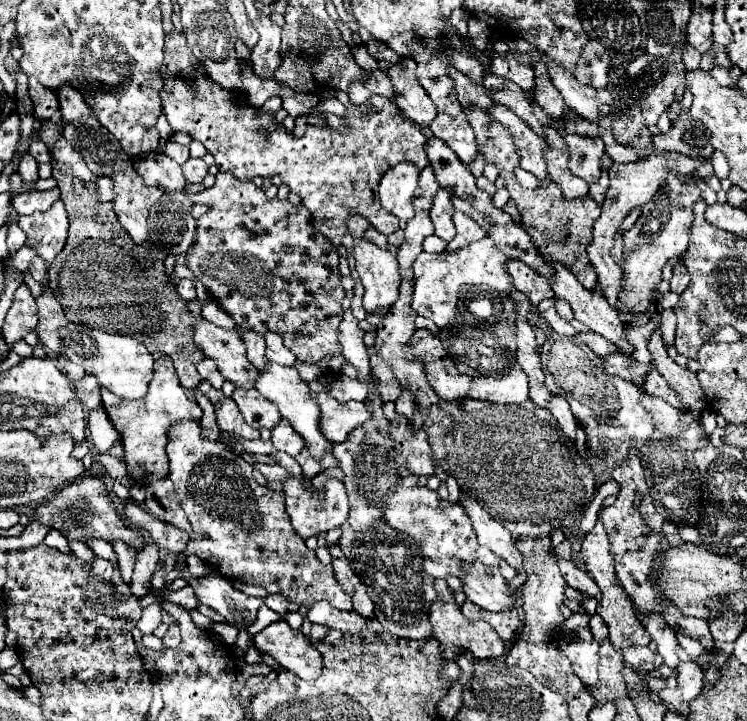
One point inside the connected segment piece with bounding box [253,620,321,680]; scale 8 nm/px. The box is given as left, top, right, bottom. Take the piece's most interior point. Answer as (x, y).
(289, 647)

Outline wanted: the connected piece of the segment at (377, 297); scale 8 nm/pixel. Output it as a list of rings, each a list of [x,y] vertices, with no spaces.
[[[355,238],[355,270],[359,274],[359,280],[363,282],[365,288],[365,296],[363,296],[363,308],[373,314],[379,308],[391,306],[395,302],[397,296],[397,288],[399,288],[399,266],[395,260],[395,254],[391,250],[381,250],[377,248],[373,242],[365,240],[365,238]]]

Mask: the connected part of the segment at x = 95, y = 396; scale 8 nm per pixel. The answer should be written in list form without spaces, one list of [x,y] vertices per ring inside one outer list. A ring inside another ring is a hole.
[[[87,376],[81,384],[77,384],[77,392],[79,392],[79,398],[81,402],[89,408],[89,410],[95,410],[101,406],[101,396],[99,396],[99,384]]]

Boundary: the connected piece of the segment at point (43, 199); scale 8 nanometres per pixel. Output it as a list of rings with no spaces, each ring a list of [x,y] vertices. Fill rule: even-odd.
[[[43,190],[43,192],[23,192],[11,196],[11,204],[19,214],[31,214],[31,212],[45,212],[53,206],[53,202],[59,200],[59,190]]]

